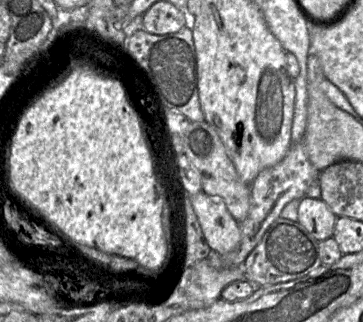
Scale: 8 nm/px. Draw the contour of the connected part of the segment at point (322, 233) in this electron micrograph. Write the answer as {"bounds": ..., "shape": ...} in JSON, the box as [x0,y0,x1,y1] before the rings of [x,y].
{"bounds":[297,196,336,242],"shape":[[[304,196],[299,202],[297,221],[319,242],[333,236],[336,219],[319,198]]]}

